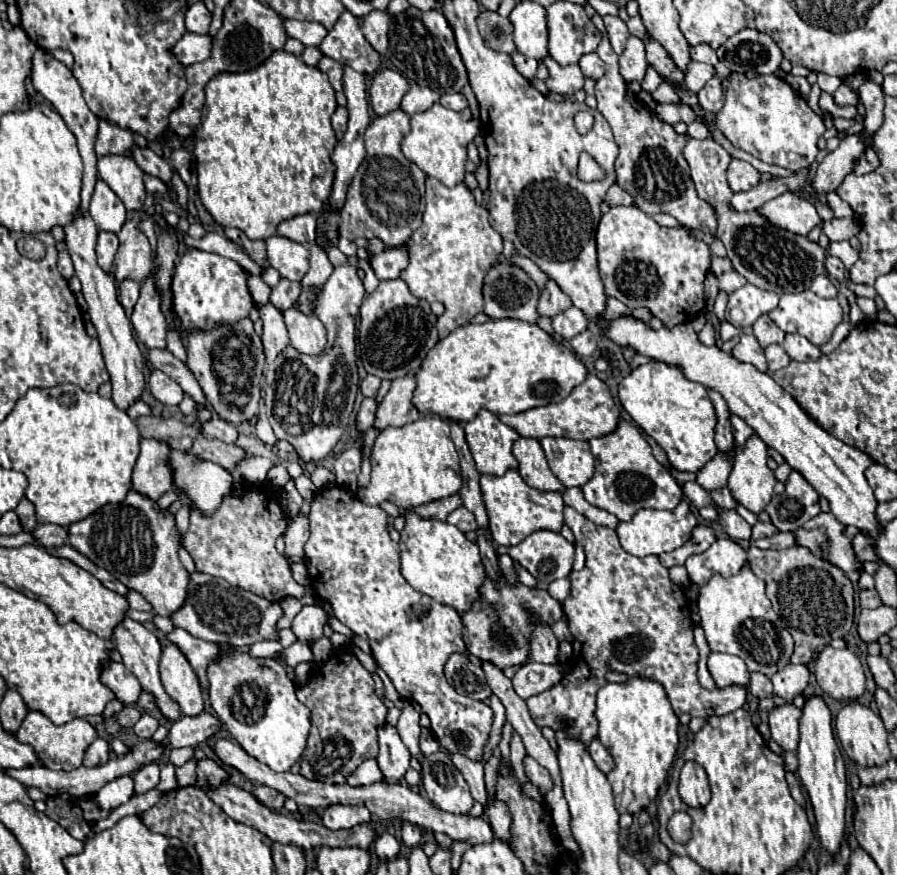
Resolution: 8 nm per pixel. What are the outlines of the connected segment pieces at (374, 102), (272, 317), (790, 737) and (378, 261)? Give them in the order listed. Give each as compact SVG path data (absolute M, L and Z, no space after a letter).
M380 70L368 90L370 96L370 106L372 110L382 116L388 114L390 110L396 110L408 92L408 82L402 74L396 70Z
M270 302L260 306L260 318L264 322L264 334L262 334L264 354L270 360L270 358L276 358L290 344L290 340L282 320L282 312L276 310Z
M794 704L776 706L770 712L770 732L782 752L796 752L798 748L798 722L802 712Z
M402 248L386 250L386 252L376 254L376 256L370 258L370 268L374 270L378 280L398 278L400 272L406 268L406 264L408 264L408 254Z

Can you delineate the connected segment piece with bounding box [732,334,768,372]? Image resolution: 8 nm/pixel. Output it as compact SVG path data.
M742 334L740 336L740 342L734 346L732 356L738 358L738 362L746 362L746 364L756 366L762 372L768 372L764 350L762 350L762 346L758 344L758 340L752 334Z

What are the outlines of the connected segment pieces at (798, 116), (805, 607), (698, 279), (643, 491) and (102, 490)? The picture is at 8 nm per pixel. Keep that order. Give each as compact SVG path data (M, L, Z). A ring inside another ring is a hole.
M730 72L722 78L722 86L726 90L726 102L716 116L716 126L736 148L750 152L766 164L790 170L802 170L814 164L818 154L816 142L824 134L824 122L786 80L774 74L748 78L746 74Z
M792 546L786 550L760 550L750 548L748 550L748 564L752 572L766 582L766 596L772 602L772 610L784 620L786 630L794 638L794 654L790 658L792 664L808 664L814 650L820 646L830 644L830 640L844 638L854 622L854 588L850 580L844 576L844 572L816 556L810 554L810 550L802 546Z
M614 206L602 214L596 244L606 296L620 300L630 310L648 308L664 326L690 322L704 310L704 278L710 270L710 248L694 240L682 226L664 228L638 206Z
M624 418L618 420L614 432L600 438L592 438L590 448L596 458L596 472L582 486L582 492L592 506L614 514L618 520L630 520L636 510L674 510L682 502L684 492L674 480L674 476L654 458L652 448L642 438L638 428Z
M60 384L50 390L32 388L16 402L2 424L12 468L24 472L28 478L26 498L34 504L38 522L70 526L104 504L122 502L132 488L132 470L140 452L138 428L124 410L116 408L110 398L102 398L98 392L88 394L74 384Z

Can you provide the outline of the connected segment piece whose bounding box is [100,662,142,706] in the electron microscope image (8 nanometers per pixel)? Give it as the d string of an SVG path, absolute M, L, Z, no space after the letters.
M110 662L108 668L102 672L100 680L126 706L136 704L136 700L138 700L138 696L142 692L142 686L140 686L138 678L134 678L134 674L130 674L130 670L124 664L118 664L118 662Z

